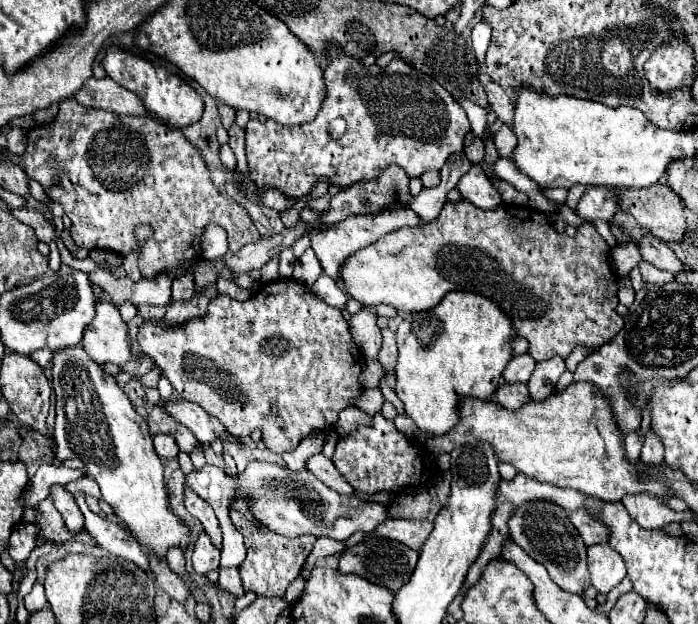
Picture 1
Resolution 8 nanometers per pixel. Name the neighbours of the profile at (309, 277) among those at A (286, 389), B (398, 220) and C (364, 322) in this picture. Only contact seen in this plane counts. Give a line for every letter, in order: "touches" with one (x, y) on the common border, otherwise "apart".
A: touches (299, 283)
B: touches (317, 259)
C: apart

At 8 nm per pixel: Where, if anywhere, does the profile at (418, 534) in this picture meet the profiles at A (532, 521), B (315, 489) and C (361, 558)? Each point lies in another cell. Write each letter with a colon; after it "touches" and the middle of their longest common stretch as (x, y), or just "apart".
A: apart
B: touches (378, 526)
C: touches (394, 540)

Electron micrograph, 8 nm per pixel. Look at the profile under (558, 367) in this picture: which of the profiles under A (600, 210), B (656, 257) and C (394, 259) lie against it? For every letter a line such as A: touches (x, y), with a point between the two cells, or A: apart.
A: apart
B: apart
C: touches (551, 357)

